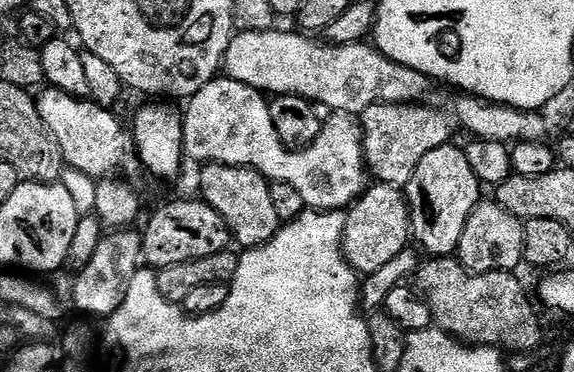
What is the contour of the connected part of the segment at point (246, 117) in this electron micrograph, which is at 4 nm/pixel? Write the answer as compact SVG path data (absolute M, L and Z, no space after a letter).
M219 76L212 79L200 92L185 103L184 140L185 157L197 164L219 162L225 166L247 166L258 170L271 183L290 184L303 197L305 205L311 210L346 210L362 197L368 186L368 167L366 153L362 147L362 127L357 121L346 116L334 116L325 123L316 140L303 150L290 150L280 140L276 124L272 124L272 112L267 95L248 84Z

